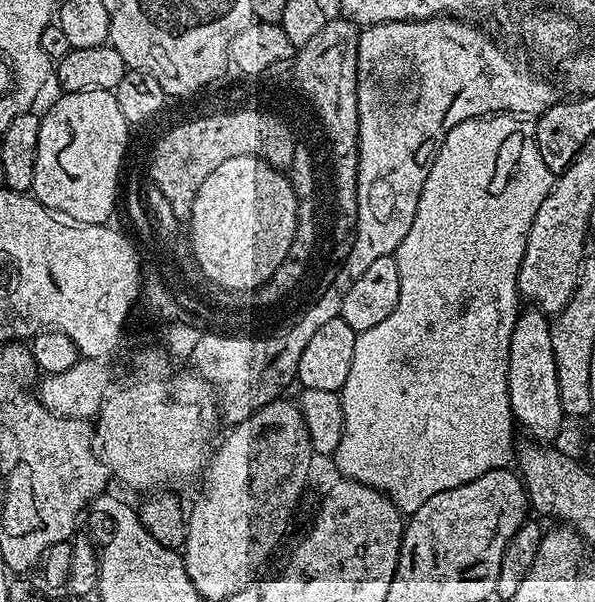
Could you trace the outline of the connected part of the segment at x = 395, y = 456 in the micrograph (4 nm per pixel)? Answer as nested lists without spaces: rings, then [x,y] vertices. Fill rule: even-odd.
[[[490,113],[485,117],[457,123],[444,137],[438,147],[436,161],[432,161],[432,169],[428,169],[428,181],[424,181],[424,189],[416,205],[416,217],[412,217],[412,229],[404,233],[404,241],[400,241],[398,250],[393,254],[400,269],[400,297],[396,301],[396,309],[392,309],[392,313],[388,313],[388,317],[384,317],[380,325],[372,325],[372,329],[364,329],[356,334],[356,353],[352,353],[352,369],[348,369],[348,381],[344,381],[340,392],[344,409],[344,429],[340,445],[332,456],[332,462],[338,466],[339,476],[355,479],[365,487],[381,491],[398,506],[403,516],[413,515],[416,509],[420,509],[420,505],[424,505],[424,501],[428,501],[428,497],[436,497],[436,493],[451,491],[468,481],[476,481],[476,477],[489,471],[501,467],[509,468],[515,458],[516,424],[508,397],[508,349],[514,323],[520,314],[518,274],[520,261],[524,261],[524,249],[528,245],[532,221],[536,221],[536,212],[540,210],[540,205],[544,205],[544,197],[548,197],[555,178],[555,172],[550,171],[548,165],[544,165],[544,157],[540,157],[540,149],[534,136],[534,123],[529,118],[519,117],[514,113]]]

